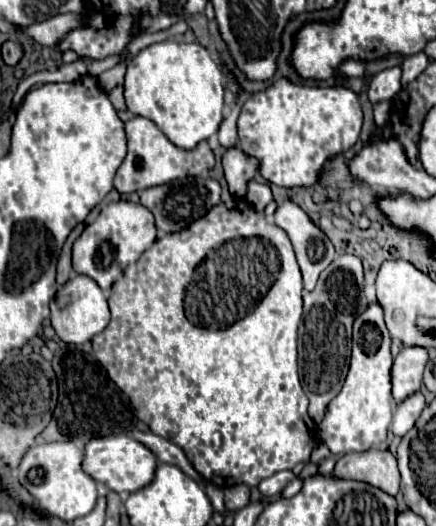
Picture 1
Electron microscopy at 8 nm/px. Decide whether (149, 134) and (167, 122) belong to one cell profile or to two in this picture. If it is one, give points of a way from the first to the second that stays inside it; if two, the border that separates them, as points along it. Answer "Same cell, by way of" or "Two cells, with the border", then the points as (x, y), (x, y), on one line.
Two cells, with the border (131, 116), (151, 119), (171, 143), (183, 149), (195, 148), (201, 141), (207, 140)

